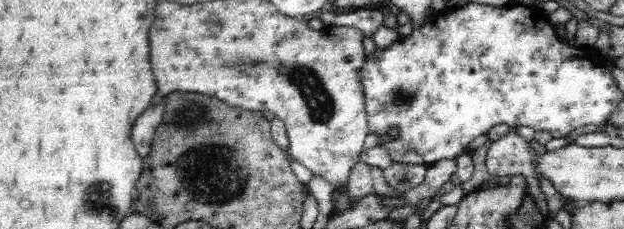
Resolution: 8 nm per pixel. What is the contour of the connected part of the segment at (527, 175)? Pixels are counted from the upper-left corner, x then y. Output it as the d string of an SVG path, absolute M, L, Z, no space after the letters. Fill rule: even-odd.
M512 127L508 134L499 140L491 141L485 154L485 164L489 174L495 177L523 177L529 190L536 195L537 205L544 210L546 196L540 190L541 178L535 173L534 164L531 162L533 157L529 144L520 138L515 127Z

